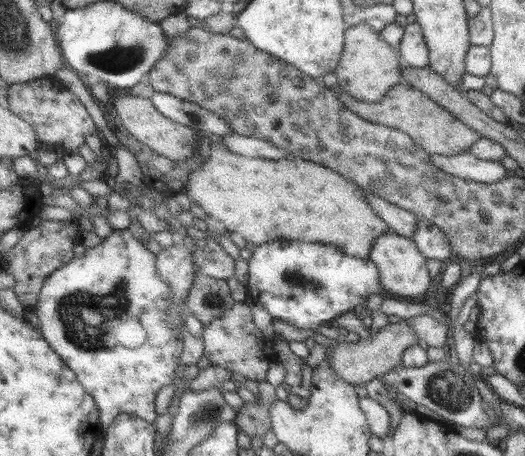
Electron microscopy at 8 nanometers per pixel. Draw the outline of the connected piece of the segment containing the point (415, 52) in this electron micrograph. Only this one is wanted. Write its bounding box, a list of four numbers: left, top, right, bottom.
[399,21,428,68]

